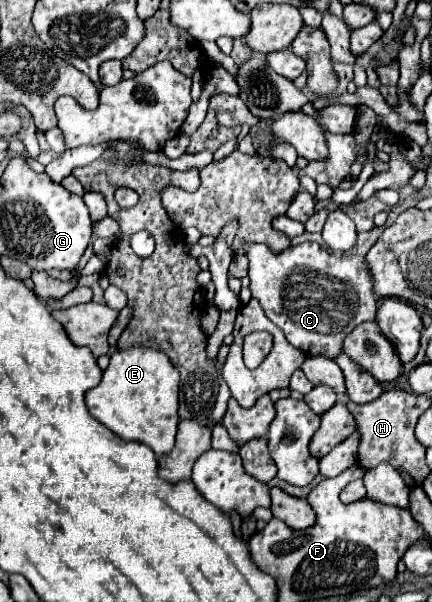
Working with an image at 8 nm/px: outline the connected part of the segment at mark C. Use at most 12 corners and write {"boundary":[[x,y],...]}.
{"boundary":[[242,244],[252,298],[308,356],[374,320],[362,256]]}

